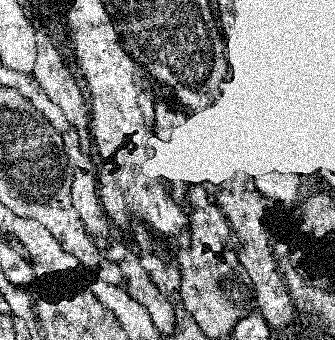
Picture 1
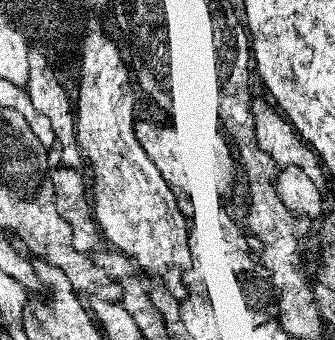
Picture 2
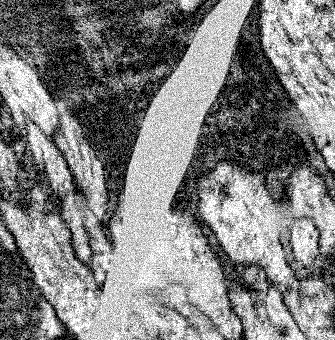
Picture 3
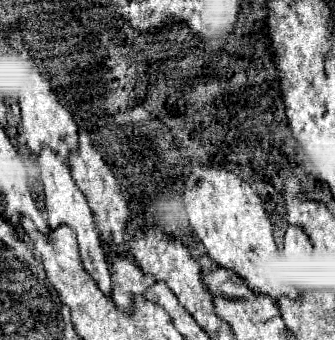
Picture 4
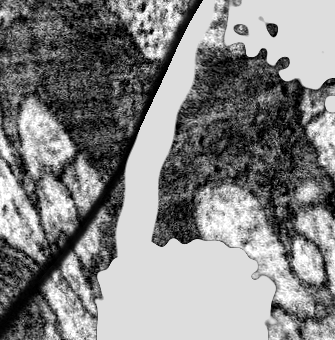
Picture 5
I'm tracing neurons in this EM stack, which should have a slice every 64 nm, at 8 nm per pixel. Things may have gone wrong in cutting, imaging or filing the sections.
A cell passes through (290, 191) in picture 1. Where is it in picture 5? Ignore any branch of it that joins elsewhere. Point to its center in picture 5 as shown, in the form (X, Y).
(308, 264)

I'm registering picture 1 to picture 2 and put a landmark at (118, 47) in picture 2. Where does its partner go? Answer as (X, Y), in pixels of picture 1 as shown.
(121, 46)

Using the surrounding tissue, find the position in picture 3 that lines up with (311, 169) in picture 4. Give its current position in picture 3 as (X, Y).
(330, 176)

